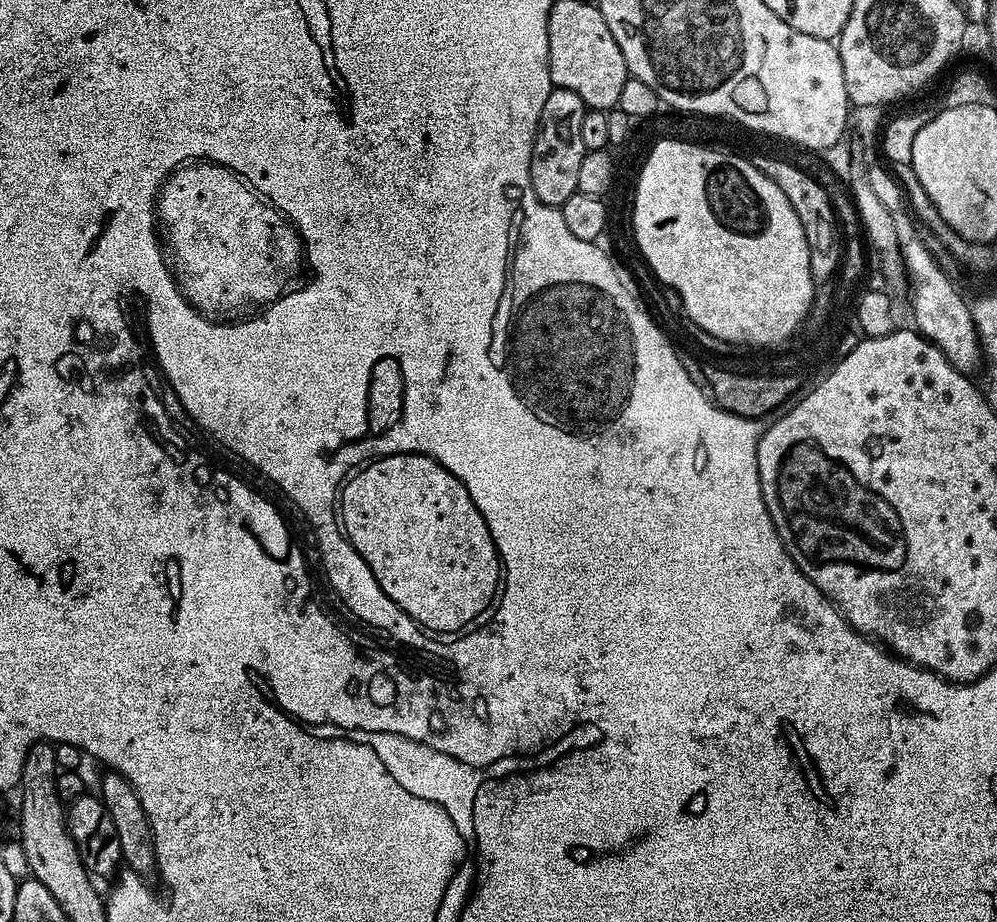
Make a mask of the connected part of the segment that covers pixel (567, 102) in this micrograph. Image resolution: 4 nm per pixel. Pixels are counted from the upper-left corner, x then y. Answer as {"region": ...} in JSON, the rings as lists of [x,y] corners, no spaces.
{"region":[[[553,87],[546,98],[530,158],[530,182],[534,186],[534,194],[538,194],[543,204],[559,206],[577,191],[578,169],[582,167],[585,153],[582,146],[582,118],[585,111],[582,98],[565,88]]]}

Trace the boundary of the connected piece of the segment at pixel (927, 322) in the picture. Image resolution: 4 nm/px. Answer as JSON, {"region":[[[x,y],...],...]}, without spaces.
{"region":[[[904,236],[902,240],[904,270],[907,283],[912,290],[912,316],[916,319],[915,327],[921,336],[937,344],[946,354],[948,361],[961,372],[971,373],[971,368],[981,363],[980,335],[976,333],[976,323],[972,320],[969,301],[960,297],[952,280],[936,265],[932,252],[916,236]]]}

